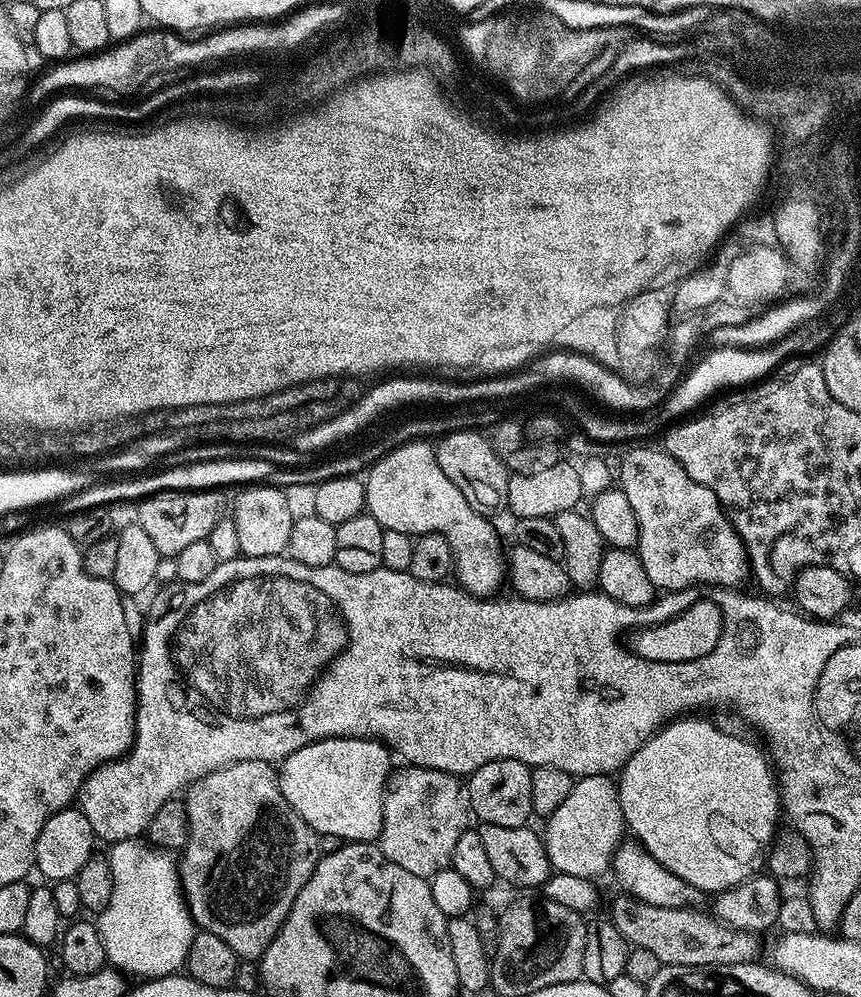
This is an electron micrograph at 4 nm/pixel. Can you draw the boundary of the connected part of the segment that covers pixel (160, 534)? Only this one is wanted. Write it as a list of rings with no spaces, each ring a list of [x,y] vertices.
[[[165,490],[151,496],[143,497],[135,505],[135,523],[146,530],[146,534],[158,546],[161,556],[176,557],[186,546],[193,542],[208,539],[210,530],[225,519],[226,500],[220,490]]]

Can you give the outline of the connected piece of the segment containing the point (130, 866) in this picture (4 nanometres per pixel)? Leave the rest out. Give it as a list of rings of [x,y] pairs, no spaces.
[[[139,839],[120,840],[109,847],[106,855],[114,877],[114,891],[110,902],[97,915],[96,925],[107,963],[125,975],[140,976],[142,980],[175,975],[185,967],[190,944],[198,931],[180,888],[179,863],[175,855]]]

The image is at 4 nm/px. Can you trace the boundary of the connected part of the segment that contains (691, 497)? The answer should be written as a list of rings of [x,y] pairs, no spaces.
[[[660,446],[632,448],[621,455],[621,462],[622,476],[618,487],[630,501],[634,518],[638,518],[638,542],[634,550],[640,555],[642,566],[656,589],[664,594],[678,594],[697,586],[739,589],[743,585],[740,583],[749,579],[748,551],[744,549],[742,538],[728,520],[714,490],[694,482],[694,478],[682,470],[680,463]]]

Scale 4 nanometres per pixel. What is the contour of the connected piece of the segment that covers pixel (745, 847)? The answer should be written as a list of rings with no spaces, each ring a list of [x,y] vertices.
[[[699,715],[673,720],[654,733],[624,763],[618,776],[618,791],[627,831],[638,843],[666,870],[678,874],[699,892],[719,894],[746,882],[765,867],[768,849],[778,835],[776,823],[780,816],[782,820],[782,795],[773,761],[763,747],[731,736],[696,716]]]

